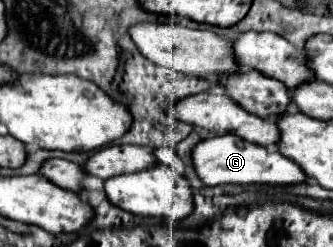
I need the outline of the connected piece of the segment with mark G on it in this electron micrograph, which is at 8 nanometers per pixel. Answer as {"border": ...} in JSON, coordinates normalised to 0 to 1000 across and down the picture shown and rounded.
{"border":[[[667,543],[601,567],[577,599],[577,664],[619,753],[661,745],[889,745],[913,737],[919,704],[907,680],[883,664],[871,640],[847,632],[829,599],[799,599],[781,583],[757,583],[709,543]]]}

